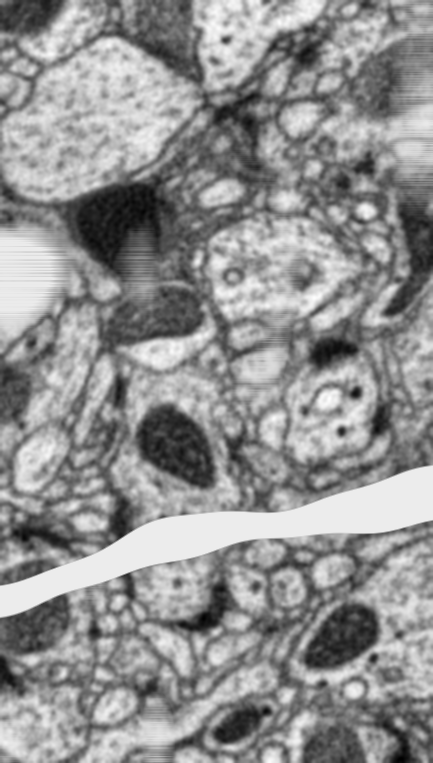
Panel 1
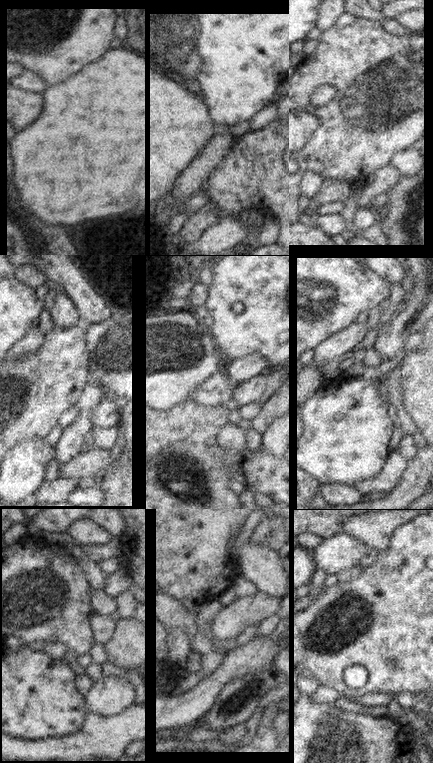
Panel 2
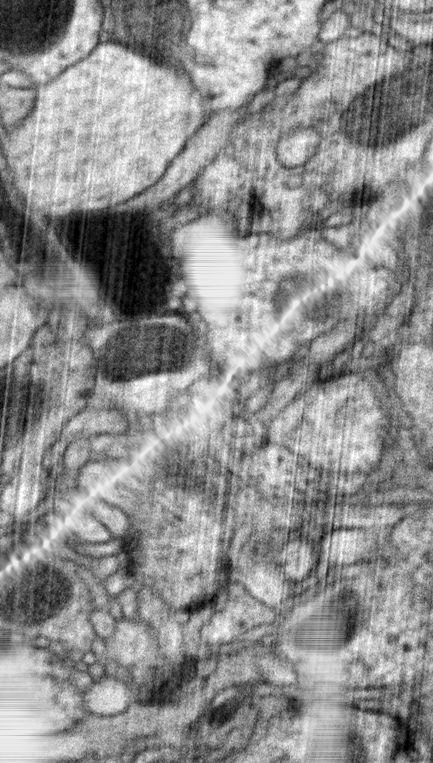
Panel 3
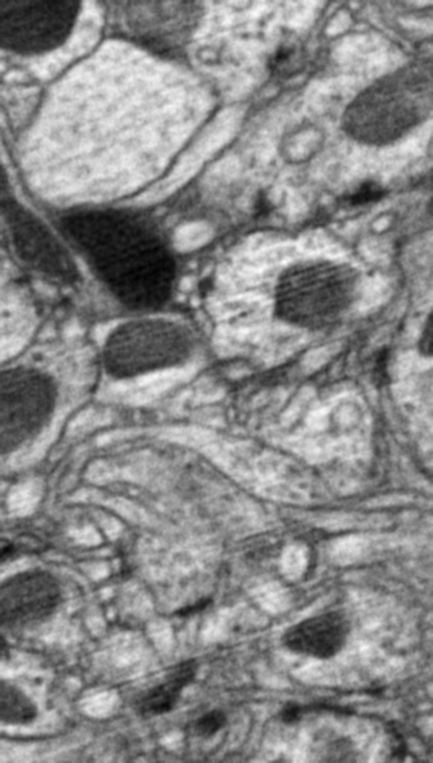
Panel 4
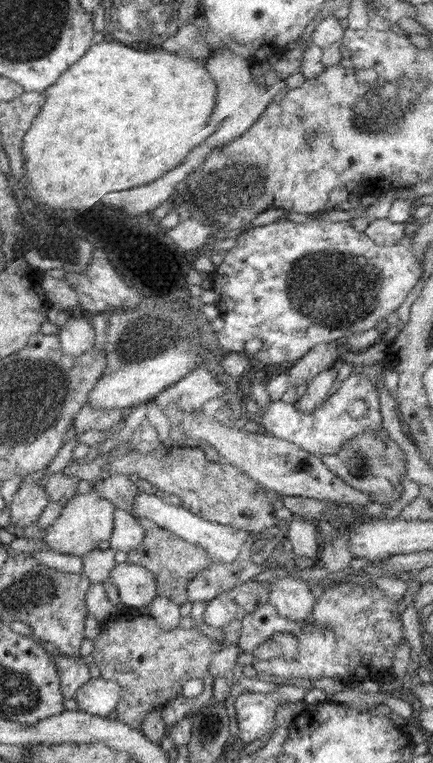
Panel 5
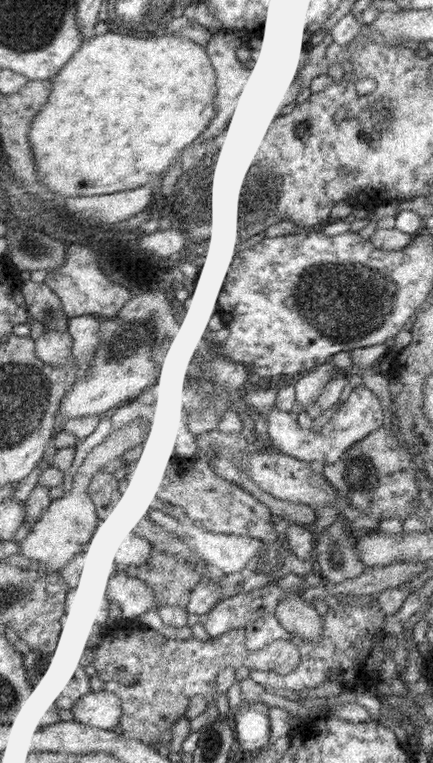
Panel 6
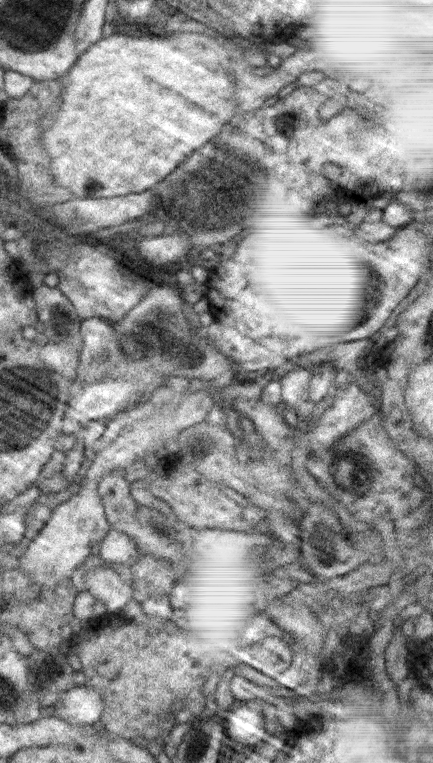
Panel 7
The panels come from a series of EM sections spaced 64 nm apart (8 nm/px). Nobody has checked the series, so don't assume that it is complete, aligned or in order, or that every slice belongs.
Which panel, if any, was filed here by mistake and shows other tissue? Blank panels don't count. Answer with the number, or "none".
none

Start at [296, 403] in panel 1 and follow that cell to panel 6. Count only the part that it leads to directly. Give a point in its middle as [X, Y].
[362, 415]

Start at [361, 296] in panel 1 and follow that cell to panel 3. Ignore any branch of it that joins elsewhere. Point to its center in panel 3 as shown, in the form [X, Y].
[323, 350]

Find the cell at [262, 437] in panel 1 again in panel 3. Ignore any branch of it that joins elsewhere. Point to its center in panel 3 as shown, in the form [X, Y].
[290, 419]

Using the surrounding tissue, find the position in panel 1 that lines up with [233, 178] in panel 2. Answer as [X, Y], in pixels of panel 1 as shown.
[225, 142]

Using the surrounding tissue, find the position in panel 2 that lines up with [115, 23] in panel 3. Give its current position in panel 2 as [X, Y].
[126, 28]

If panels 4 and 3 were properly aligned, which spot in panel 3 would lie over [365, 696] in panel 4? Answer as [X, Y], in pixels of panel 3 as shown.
[370, 692]

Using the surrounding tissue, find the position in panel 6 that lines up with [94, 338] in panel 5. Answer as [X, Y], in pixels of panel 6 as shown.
[75, 341]

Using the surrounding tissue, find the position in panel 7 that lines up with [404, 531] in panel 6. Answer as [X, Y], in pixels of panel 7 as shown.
[396, 528]

